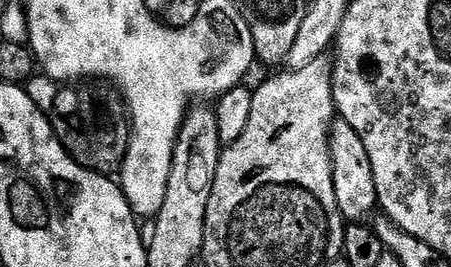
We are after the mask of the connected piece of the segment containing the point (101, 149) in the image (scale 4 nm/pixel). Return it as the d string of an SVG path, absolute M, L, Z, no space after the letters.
M75 81L60 87L49 110L55 136L82 167L100 173L116 170L127 156L131 140L131 113L120 88L107 81Z

